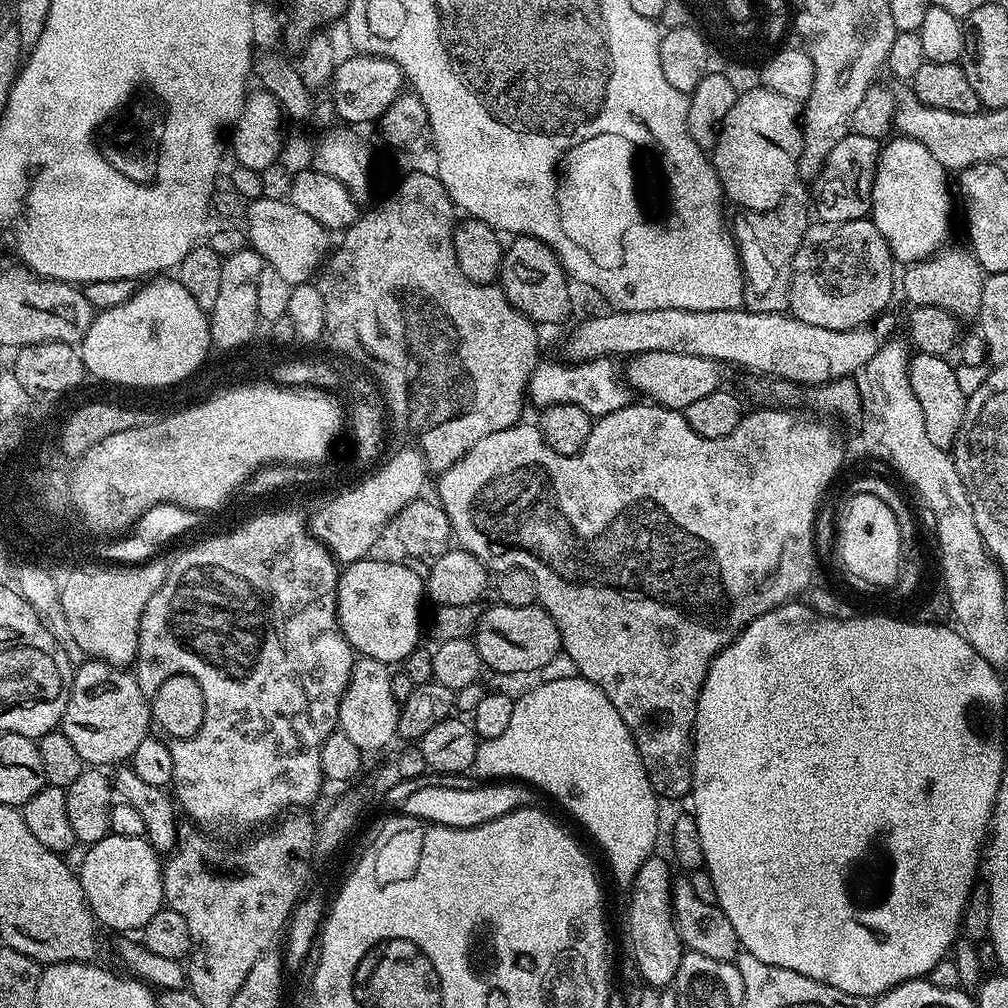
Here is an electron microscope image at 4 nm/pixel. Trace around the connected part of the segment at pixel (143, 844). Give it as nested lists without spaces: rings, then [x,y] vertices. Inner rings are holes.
[[[109,834],[97,844],[91,845],[85,852],[88,853],[85,854],[80,868],[78,867],[78,875],[82,890],[85,891],[85,896],[96,920],[103,927],[105,924],[106,927],[120,932],[116,934],[132,934],[135,933],[132,932],[135,928],[136,931],[143,930],[146,922],[150,922],[150,918],[154,918],[154,914],[158,914],[158,910],[165,907],[162,860],[156,849],[148,843],[144,836],[122,838]]]

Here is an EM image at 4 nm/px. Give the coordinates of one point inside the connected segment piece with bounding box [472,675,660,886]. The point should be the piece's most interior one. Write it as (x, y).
(565, 737)

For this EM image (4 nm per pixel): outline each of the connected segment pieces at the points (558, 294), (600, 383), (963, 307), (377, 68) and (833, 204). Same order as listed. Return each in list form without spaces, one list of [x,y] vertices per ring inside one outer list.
[[[517,235],[512,245],[504,248],[498,286],[504,297],[537,326],[560,324],[572,312],[572,292],[568,289],[570,277],[560,264],[560,257],[549,244],[533,236]]]
[[[611,359],[581,360],[576,363],[564,364],[537,363],[532,375],[528,377],[527,399],[543,410],[552,404],[577,404],[582,406],[593,418],[610,414],[614,410],[622,410],[627,404],[633,403],[634,393],[625,381],[616,373]]]
[[[948,248],[936,253],[935,256],[929,256],[926,260],[918,260],[915,264],[909,264],[903,270],[904,272],[904,296],[909,300],[909,305],[922,307],[940,307],[948,311],[952,316],[959,318],[961,321],[979,317],[980,307],[982,306],[982,290],[986,273],[981,268],[979,262],[971,251],[960,248]]]
[[[352,54],[344,62],[339,61],[330,76],[330,93],[335,112],[343,119],[343,123],[362,126],[364,122],[372,123],[384,115],[386,109],[397,99],[404,87],[405,76],[401,68],[392,60],[382,56],[369,56],[367,54]]]
[[[849,131],[848,136],[842,138],[842,142],[834,146],[834,150],[830,150],[822,170],[811,185],[811,188],[813,187],[811,207],[817,221],[826,224],[854,222],[865,219],[871,213],[872,187],[881,147],[881,141]]]

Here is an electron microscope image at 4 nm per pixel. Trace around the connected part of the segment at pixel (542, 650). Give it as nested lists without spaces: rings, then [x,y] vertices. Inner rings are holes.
[[[496,602],[493,605],[493,608],[485,607],[481,611],[480,621],[476,623],[474,633],[476,649],[482,658],[485,669],[493,668],[496,672],[532,672],[532,674],[536,674],[539,673],[542,666],[546,666],[546,662],[550,662],[550,658],[554,658],[561,652],[560,631],[554,622],[554,618],[545,608],[541,608],[536,604],[506,606]]]

